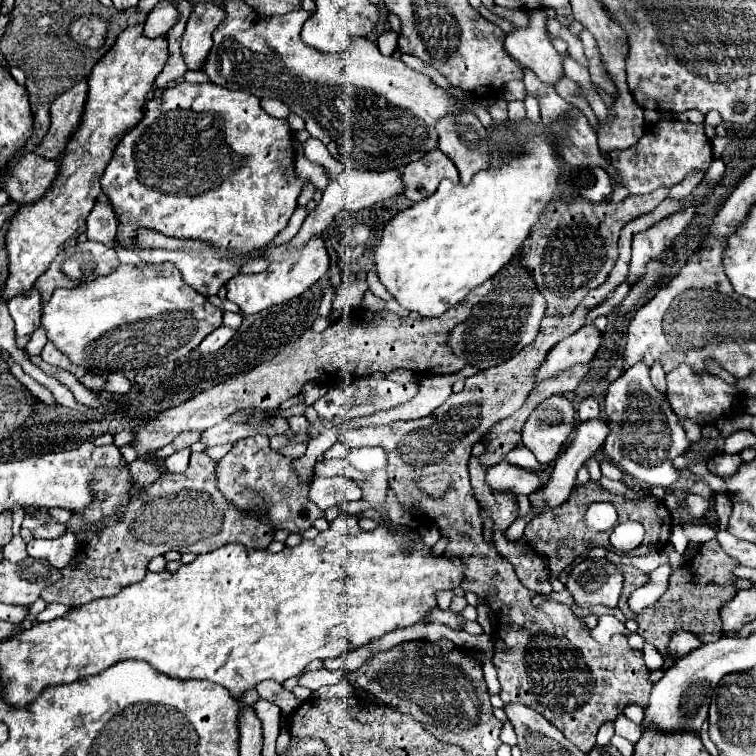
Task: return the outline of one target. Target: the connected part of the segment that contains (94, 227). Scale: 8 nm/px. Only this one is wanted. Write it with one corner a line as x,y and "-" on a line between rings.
98,200
94,210
88,216
88,230
86,230
88,240
98,240
98,242
106,244
108,248
114,248
116,228
118,226
116,226
116,218
114,218
112,208
104,200

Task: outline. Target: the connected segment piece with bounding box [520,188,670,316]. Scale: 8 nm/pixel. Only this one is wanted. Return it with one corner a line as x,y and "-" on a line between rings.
658,188
650,194
642,194
642,196
628,196
622,202
588,202
588,200
578,200
578,202
550,202
544,210
544,214
540,216
540,220
536,222
536,226
532,226
532,234
528,234
528,244
524,244
524,256
520,258
520,262
524,264
524,268
528,268
528,272
532,272
532,278
536,280
542,296
548,300
548,312
550,316
568,316
574,312
574,308
580,304
580,300
588,294
588,290
598,288
608,272
612,270
616,256
618,256
618,236
620,230
634,218
652,212
664,198
668,198
670,190
668,188

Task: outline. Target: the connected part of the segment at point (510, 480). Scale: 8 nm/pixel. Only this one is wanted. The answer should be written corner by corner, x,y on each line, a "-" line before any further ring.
498,462
492,468
488,468
486,484
498,492
528,496
540,488
542,480
536,472
530,472
526,468
520,468
520,466
508,464
508,462

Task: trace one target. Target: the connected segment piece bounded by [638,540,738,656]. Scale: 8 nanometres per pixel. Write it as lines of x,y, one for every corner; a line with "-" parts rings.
710,540
706,544
706,570
698,570
692,572
690,568
682,566
680,570
674,572
674,582
670,582
666,594
658,600
658,608
648,608
642,612
642,622
638,628
638,634
650,642
652,646
656,646
664,656
668,656
668,642
670,642
670,634
674,630
688,630
692,634
696,634
702,642
716,642
720,638
720,606
730,602
736,594
736,588
732,586
734,574
732,570
738,566
726,552
720,554
718,544
714,544
714,540

